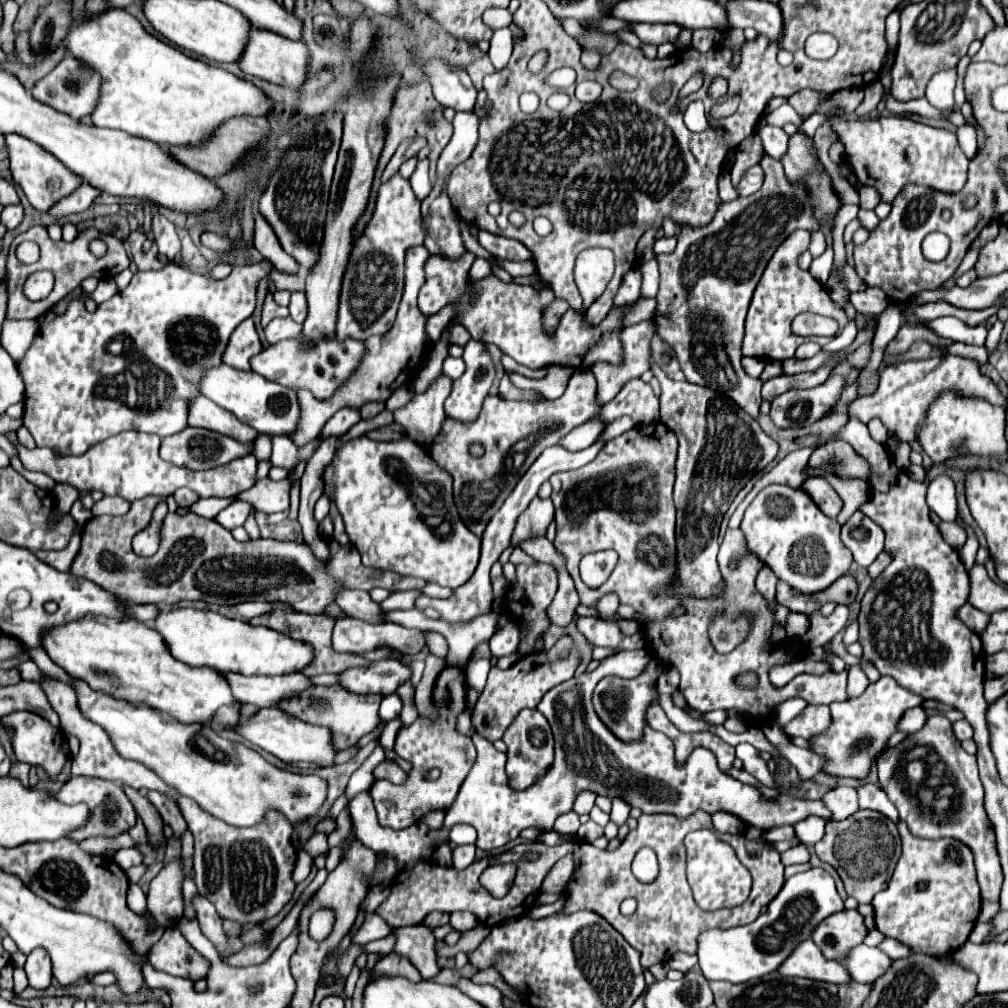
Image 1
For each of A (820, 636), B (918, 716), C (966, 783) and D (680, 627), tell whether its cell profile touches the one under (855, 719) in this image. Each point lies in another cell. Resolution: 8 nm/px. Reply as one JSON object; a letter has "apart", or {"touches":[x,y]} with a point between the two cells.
{"A":"apart","B":{"touches":[902,714]},"C":{"touches":[879,755]},"D":{"touches":[838,701]}}

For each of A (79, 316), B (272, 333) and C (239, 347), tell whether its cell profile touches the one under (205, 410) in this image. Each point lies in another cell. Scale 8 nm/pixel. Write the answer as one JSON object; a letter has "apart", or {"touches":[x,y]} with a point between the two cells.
{"A":{"touches":[189,409]},"B":"apart","C":"apart"}

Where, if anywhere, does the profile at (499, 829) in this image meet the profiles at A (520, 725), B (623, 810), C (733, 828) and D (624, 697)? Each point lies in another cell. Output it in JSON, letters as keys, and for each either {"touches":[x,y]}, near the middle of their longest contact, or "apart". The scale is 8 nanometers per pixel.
{"A":{"touches":[546,769]},"B":{"touches":[623,800]},"C":{"touches":[731,814]},"D":{"touches":[612,730]}}

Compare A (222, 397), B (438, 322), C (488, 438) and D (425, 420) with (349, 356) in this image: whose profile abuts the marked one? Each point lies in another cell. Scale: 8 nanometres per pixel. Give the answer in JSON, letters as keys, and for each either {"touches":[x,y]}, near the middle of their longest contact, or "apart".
{"A":{"touches":[274,380]},"B":"apart","C":"apart","D":"apart"}

